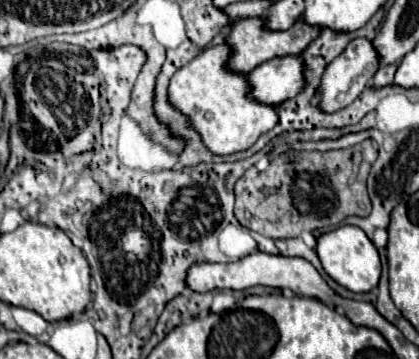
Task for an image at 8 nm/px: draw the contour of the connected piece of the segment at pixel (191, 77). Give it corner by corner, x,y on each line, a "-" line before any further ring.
227,44
201,52
173,74
167,88
171,106
189,118
189,124
201,134
203,146
217,156
229,156
251,148
259,136
269,132
279,120
275,106
247,100
245,74
227,72
227,56
231,56
231,48
227,48

